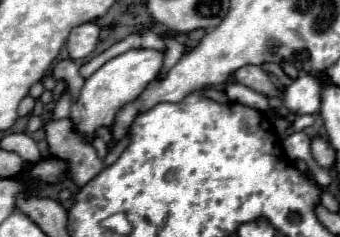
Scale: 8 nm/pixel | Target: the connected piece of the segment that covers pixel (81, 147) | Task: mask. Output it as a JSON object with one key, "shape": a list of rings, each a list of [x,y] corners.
{"shape":[[[50,117],[46,123],[46,141],[52,153],[72,163],[74,171],[72,181],[78,187],[86,185],[94,175],[98,175],[104,169],[104,161],[96,155],[94,147],[76,137],[76,123],[70,117],[66,119]]]}

